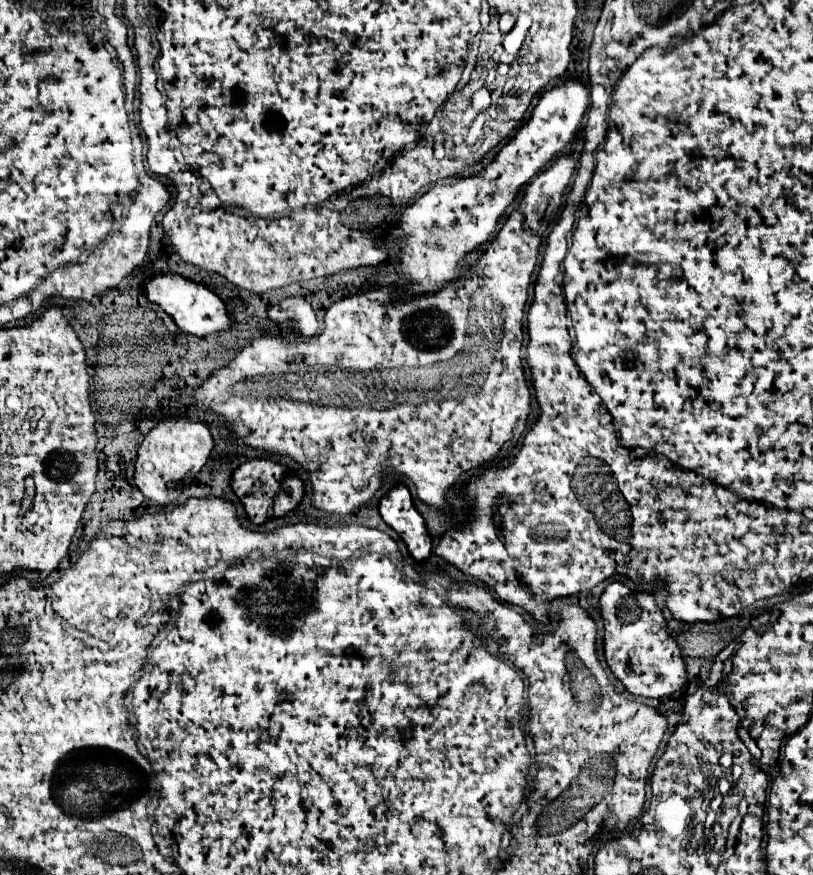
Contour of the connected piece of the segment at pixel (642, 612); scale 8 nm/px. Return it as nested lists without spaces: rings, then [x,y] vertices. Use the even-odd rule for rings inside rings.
[[[609,583],[599,597],[603,617],[603,651],[605,661],[625,687],[627,693],[637,697],[661,699],[679,691],[687,683],[685,663],[679,645],[665,633],[665,619],[651,593],[627,593],[625,585]]]

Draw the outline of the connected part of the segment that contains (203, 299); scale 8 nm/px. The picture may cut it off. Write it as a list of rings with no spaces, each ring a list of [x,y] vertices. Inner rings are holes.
[[[161,273],[161,275],[153,275],[143,279],[141,283],[143,295],[149,303],[159,305],[173,321],[175,325],[191,335],[197,337],[207,337],[207,335],[215,335],[221,331],[227,331],[231,327],[231,317],[225,311],[225,303],[205,285],[195,283],[191,279],[185,279],[181,275],[173,275],[173,273]]]

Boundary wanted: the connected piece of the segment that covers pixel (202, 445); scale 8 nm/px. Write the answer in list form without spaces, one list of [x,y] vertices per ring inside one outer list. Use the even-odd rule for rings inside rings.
[[[173,417],[165,423],[157,423],[139,447],[139,457],[135,463],[135,487],[153,505],[161,505],[169,499],[169,485],[177,485],[187,477],[195,477],[207,463],[213,449],[213,439],[205,423],[191,423],[185,417]]]

